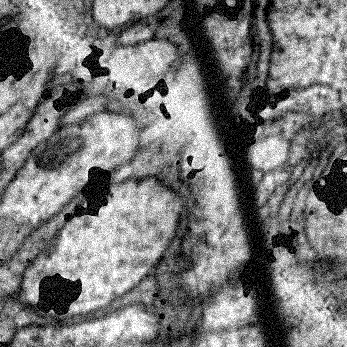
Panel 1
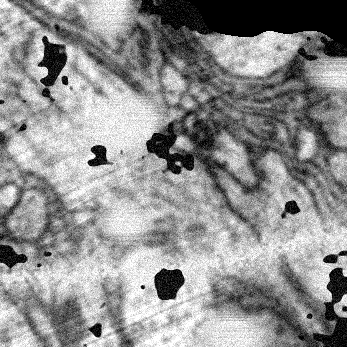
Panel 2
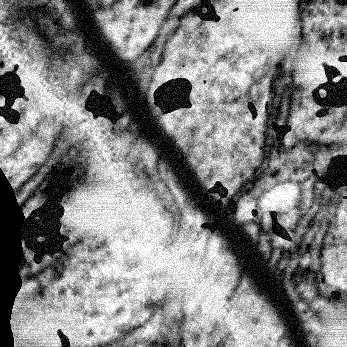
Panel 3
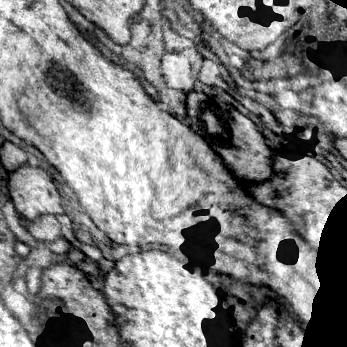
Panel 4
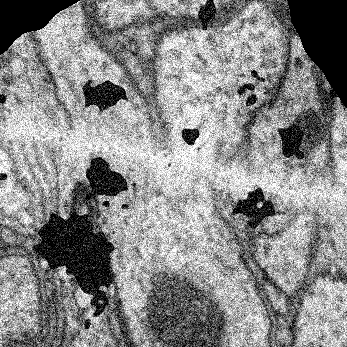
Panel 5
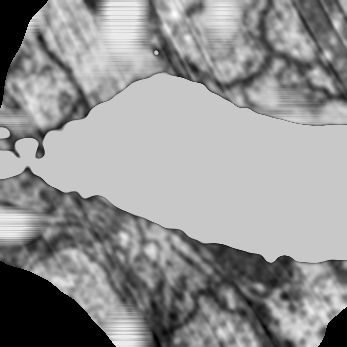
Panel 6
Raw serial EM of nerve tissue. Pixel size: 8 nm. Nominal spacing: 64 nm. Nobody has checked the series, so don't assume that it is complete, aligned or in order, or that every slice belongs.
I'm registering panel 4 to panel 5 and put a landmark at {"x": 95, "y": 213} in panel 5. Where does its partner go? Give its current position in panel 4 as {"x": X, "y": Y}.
{"x": 211, "y": 145}

